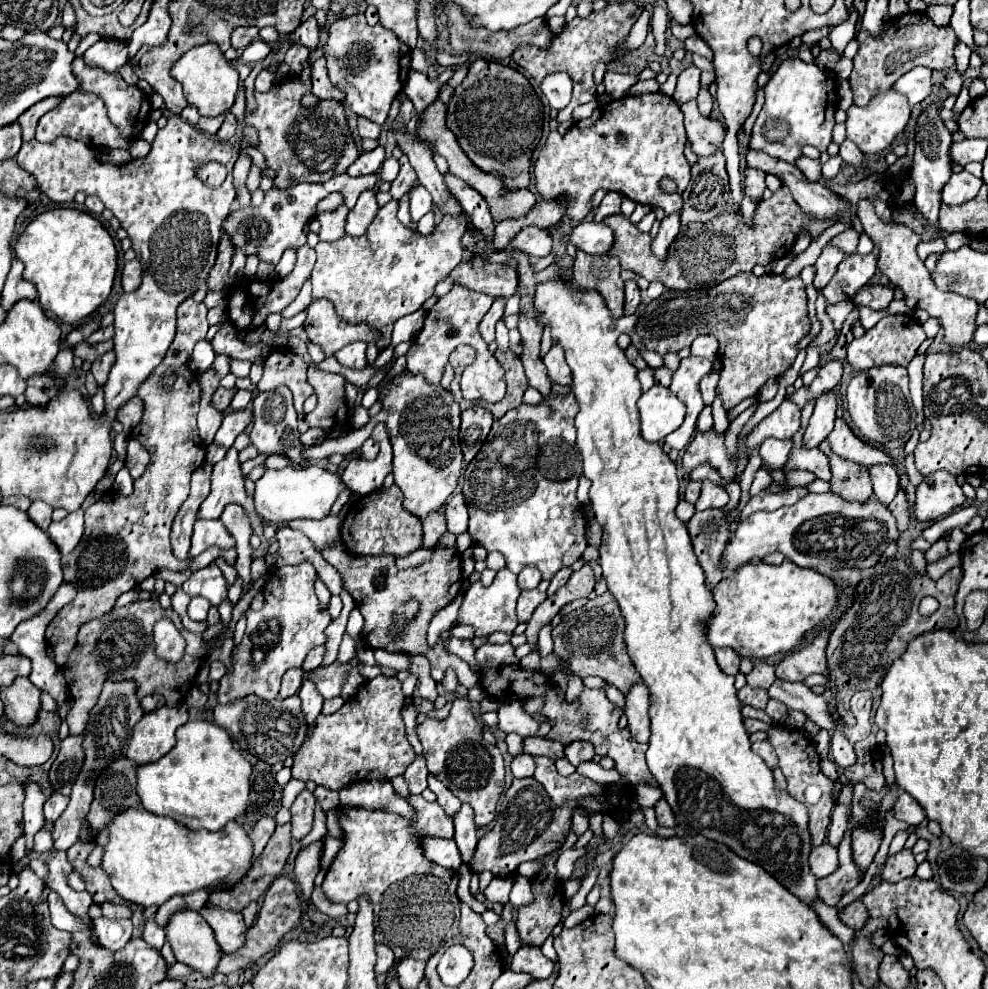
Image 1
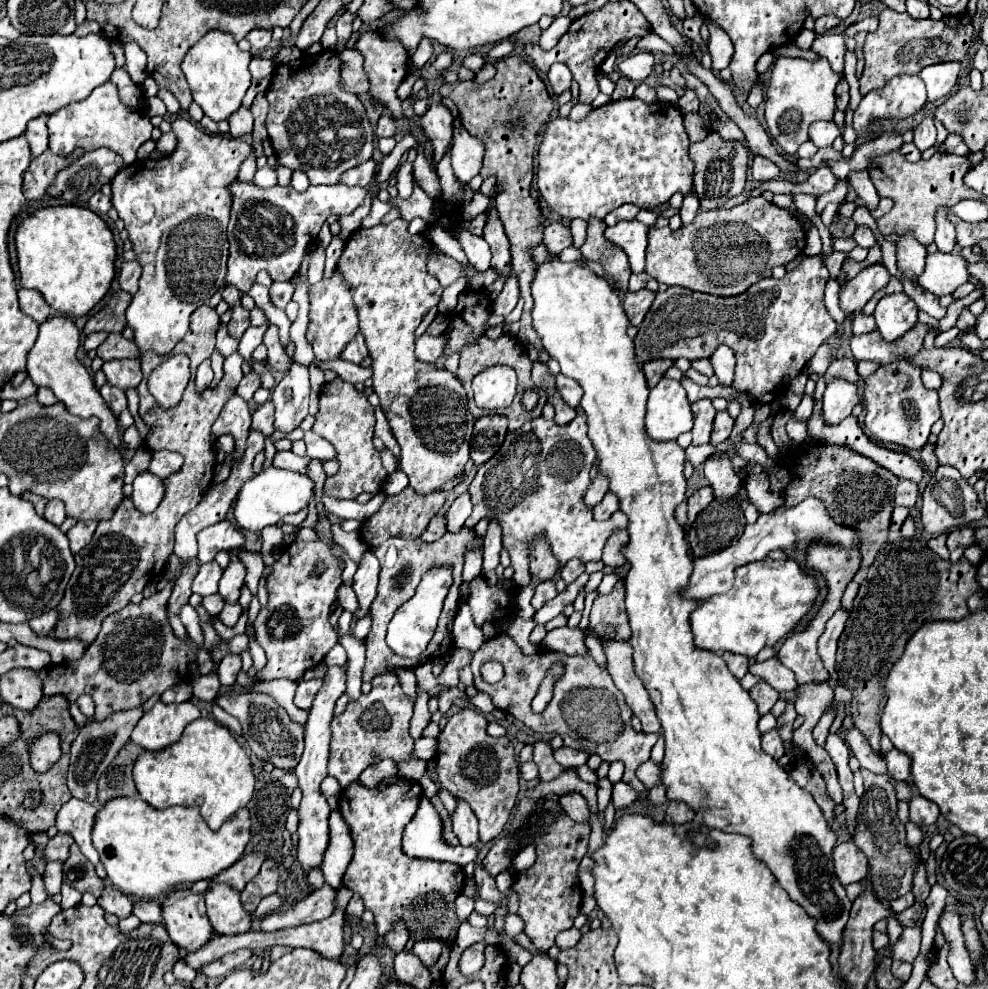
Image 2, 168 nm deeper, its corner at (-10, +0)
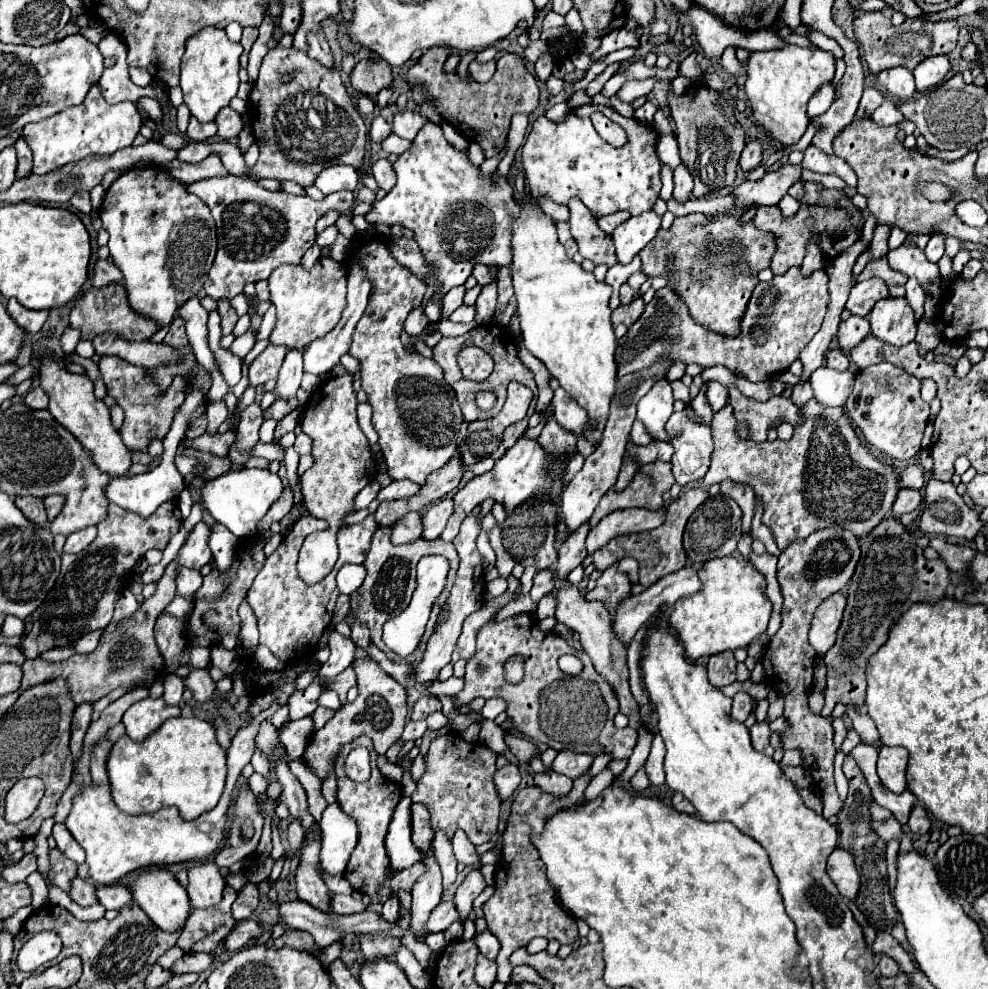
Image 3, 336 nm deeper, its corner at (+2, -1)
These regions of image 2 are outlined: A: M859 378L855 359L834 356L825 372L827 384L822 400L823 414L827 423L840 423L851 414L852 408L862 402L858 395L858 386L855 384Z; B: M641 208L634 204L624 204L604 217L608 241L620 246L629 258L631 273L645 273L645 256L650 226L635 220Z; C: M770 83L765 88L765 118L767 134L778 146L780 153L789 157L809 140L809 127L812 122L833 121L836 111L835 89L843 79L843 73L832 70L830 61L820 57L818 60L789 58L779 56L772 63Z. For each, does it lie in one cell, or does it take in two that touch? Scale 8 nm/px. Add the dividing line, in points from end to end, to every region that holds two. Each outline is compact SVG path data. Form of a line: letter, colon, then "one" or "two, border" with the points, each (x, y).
A: two, border (827, 383), (834, 376), (843, 376), (854, 383)
B: two, border (634, 219), (620, 220), (614, 225), (606, 227)
C: one

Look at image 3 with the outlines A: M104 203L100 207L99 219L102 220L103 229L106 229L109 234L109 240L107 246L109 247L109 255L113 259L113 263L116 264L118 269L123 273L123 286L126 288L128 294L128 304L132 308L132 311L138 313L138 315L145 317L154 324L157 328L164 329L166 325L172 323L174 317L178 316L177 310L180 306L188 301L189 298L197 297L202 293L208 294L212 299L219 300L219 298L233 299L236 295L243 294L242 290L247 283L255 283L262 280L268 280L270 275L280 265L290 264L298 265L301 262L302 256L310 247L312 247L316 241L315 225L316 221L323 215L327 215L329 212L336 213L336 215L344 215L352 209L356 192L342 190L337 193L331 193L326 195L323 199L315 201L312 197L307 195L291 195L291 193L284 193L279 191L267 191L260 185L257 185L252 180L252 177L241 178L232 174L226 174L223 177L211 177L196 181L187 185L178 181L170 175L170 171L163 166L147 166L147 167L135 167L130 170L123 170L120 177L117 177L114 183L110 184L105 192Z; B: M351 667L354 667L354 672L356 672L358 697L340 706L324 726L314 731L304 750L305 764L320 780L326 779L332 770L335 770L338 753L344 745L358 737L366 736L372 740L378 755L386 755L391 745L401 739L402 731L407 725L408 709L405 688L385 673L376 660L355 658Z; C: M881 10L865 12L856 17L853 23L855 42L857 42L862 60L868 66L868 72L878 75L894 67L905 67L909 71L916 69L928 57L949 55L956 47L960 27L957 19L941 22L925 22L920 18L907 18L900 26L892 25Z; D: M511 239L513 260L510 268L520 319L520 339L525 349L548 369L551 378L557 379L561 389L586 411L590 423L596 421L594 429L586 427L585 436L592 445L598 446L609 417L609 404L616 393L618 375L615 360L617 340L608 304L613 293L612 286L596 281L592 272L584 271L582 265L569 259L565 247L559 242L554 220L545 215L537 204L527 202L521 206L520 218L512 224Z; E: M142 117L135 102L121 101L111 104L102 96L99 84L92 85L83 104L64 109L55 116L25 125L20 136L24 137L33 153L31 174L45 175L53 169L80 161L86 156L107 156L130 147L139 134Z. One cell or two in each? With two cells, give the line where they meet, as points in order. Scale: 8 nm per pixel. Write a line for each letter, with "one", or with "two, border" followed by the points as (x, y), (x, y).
A: two, border (187, 185), (186, 188), (208, 207), (216, 230), (216, 251), (204, 280), (204, 292)
B: one
C: one
D: one
E: one

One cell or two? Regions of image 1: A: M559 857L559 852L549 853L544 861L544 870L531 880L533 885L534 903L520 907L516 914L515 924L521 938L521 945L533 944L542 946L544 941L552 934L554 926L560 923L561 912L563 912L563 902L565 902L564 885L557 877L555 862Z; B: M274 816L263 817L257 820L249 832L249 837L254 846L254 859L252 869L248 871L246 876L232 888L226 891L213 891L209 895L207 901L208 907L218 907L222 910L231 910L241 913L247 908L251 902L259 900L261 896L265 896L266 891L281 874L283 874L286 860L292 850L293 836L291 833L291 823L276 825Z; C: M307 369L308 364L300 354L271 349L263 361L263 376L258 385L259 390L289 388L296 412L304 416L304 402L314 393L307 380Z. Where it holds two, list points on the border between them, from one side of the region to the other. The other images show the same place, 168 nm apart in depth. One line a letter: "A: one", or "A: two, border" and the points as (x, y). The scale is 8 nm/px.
A: one
B: two, border (277, 825), (263, 849), (254, 858)
C: one

